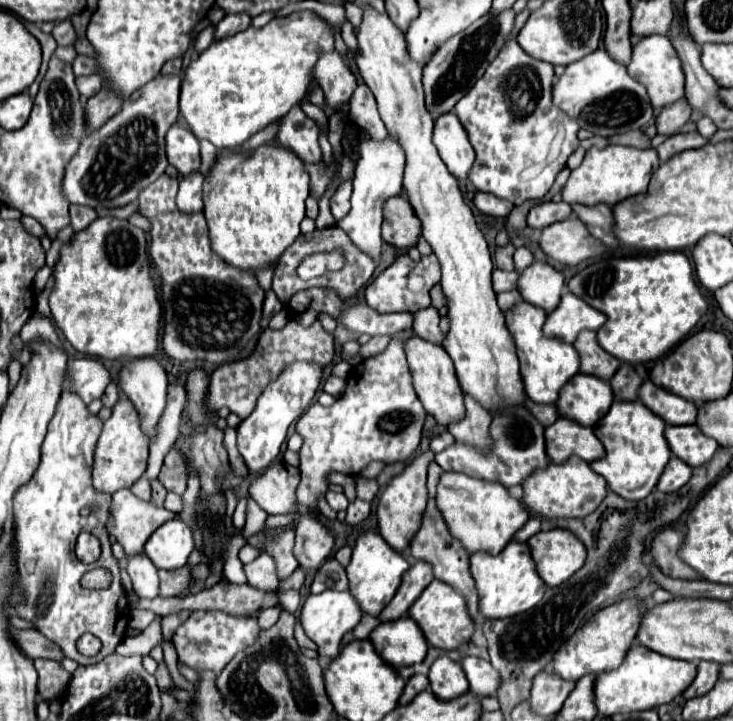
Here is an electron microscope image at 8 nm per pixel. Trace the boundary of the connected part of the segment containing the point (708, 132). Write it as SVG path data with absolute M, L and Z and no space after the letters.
M708 116L698 118L696 126L698 126L698 132L700 132L704 138L708 138L708 140L710 140L710 136L716 132L716 124L714 124L714 122L712 122Z

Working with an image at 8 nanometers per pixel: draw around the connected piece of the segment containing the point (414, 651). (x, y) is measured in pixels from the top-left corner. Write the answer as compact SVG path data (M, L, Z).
M408 616L378 624L370 634L370 642L374 644L376 654L396 670L420 664L428 650L424 634Z

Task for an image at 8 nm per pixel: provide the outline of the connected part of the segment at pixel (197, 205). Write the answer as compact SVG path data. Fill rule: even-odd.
M200 172L180 182L180 190L176 198L180 212L188 212L188 214L202 212L202 182L204 182L204 176Z

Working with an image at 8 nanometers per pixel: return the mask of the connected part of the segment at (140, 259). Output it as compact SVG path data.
M114 216L96 218L88 228L76 232L72 244L62 248L60 260L54 268L54 276L56 286L50 294L50 310L54 314L56 326L64 332L66 340L78 352L100 358L140 358L158 352L162 304L152 278L148 238L142 228L136 228L128 220L120 220Z

